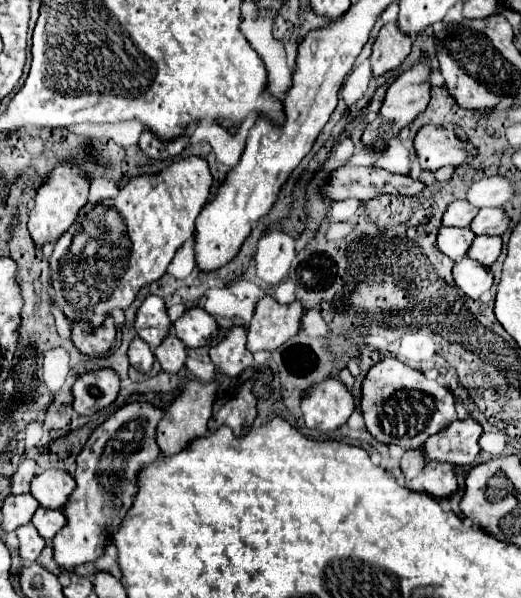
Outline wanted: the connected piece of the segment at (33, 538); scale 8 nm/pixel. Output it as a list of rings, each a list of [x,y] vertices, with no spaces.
[[[27,523],[23,527],[17,529],[17,537],[21,541],[19,545],[19,555],[25,559],[25,561],[35,561],[39,557],[39,553],[43,551],[45,547],[45,539],[37,533],[37,529],[33,529],[33,523]]]

